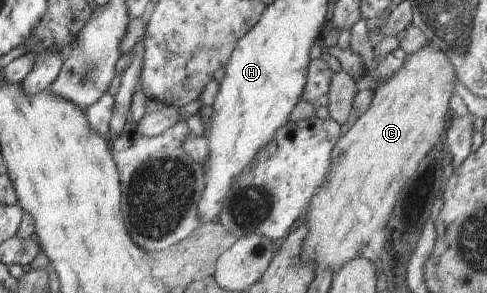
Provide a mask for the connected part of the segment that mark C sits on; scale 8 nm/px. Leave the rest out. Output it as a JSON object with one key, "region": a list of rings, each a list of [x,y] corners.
{"region":[[[428,44],[415,53],[406,54],[406,60],[398,72],[374,89],[368,110],[334,145],[328,180],[308,204],[305,220],[308,236],[302,246],[302,260],[310,260],[317,271],[331,268],[335,274],[343,264],[359,256],[360,250],[368,244],[376,230],[385,228],[393,213],[397,195],[407,188],[450,124],[450,99],[456,96],[456,79],[455,70],[446,54]]]}

